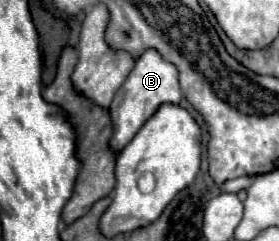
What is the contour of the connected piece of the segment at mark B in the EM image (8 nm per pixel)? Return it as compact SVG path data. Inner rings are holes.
M147 48L135 62L135 68L131 70L131 74L127 76L123 86L117 90L117 94L109 106L109 112L113 118L113 128L115 128L115 134L111 138L111 148L115 152L123 150L131 142L131 138L137 134L137 130L143 126L143 122L157 110L159 104L163 104L163 102L179 104L181 98L183 98L183 94L181 94L181 86L179 86L179 70L171 62L163 60L163 56L159 56L159 52L155 52L155 48Z

